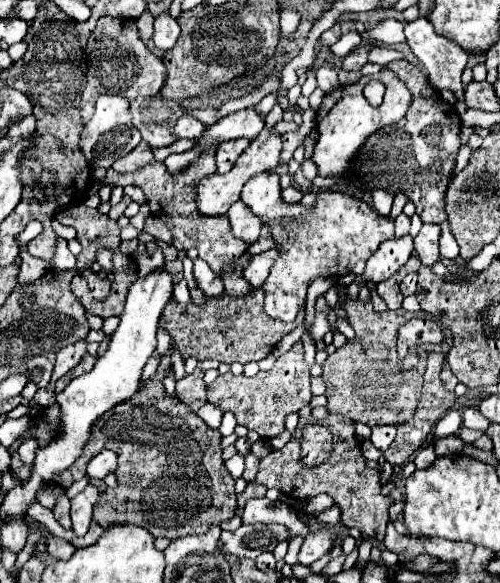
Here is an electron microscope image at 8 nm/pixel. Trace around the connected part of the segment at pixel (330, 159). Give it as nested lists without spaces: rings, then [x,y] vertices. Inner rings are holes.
[[[383,68],[379,74],[373,76],[361,76],[359,82],[339,86],[331,94],[325,94],[319,110],[317,110],[317,142],[313,150],[313,162],[317,164],[317,174],[319,176],[333,176],[337,182],[353,186],[351,170],[357,158],[357,152],[365,144],[367,136],[377,132],[383,126],[395,124],[395,120],[401,120],[411,104],[411,92],[401,80],[389,70]],[[371,80],[381,80],[385,86],[383,102],[378,107],[373,107],[363,96],[363,86]]]

